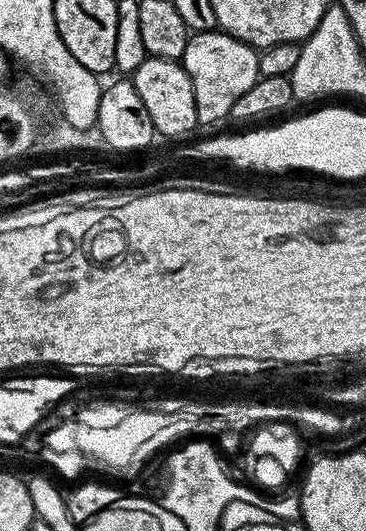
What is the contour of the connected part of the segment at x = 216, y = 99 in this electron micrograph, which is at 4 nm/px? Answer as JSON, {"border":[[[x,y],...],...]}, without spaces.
{"border":[[[215,31],[191,36],[180,64],[188,71],[188,79],[192,79],[199,126],[214,125],[230,117],[232,103],[258,82],[258,55],[259,50],[253,45],[245,45],[230,33]]]}

